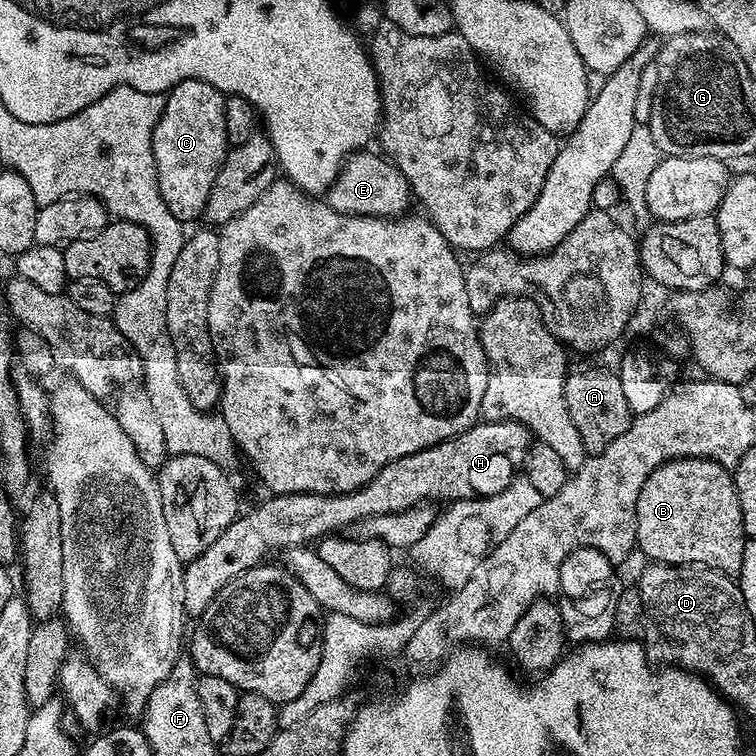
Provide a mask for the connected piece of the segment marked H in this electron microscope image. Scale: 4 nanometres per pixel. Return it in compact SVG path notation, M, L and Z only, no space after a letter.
M513 420L477 422L473 428L467 428L454 438L382 466L370 483L353 492L341 496L273 495L268 498L272 500L262 501L253 512L237 515L236 521L213 544L206 546L198 558L184 564L184 611L189 617L199 618L230 581L256 567L267 557L264 555L275 548L308 546L339 533L339 528L359 525L361 520L371 516L418 508L432 502L428 500L453 502L498 494L506 490L525 467L529 449L530 433L526 426Z

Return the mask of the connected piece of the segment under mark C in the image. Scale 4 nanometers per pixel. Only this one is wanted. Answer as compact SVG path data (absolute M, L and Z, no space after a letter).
M179 80L167 93L164 109L160 115L158 126L154 126L152 149L158 174L158 190L162 190L162 202L170 206L170 214L181 222L200 220L204 215L206 198L210 198L210 186L214 186L214 178L218 178L218 170L229 150L228 131L226 130L226 114L224 113L225 93L219 92L201 80Z

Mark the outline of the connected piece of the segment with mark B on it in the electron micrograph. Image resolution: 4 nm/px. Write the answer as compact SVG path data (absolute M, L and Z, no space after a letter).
M682 458L671 460L642 482L636 507L636 548L657 564L678 564L713 568L736 578L742 570L744 553L744 523L742 506L738 502L738 490L733 473L720 464L706 458Z

